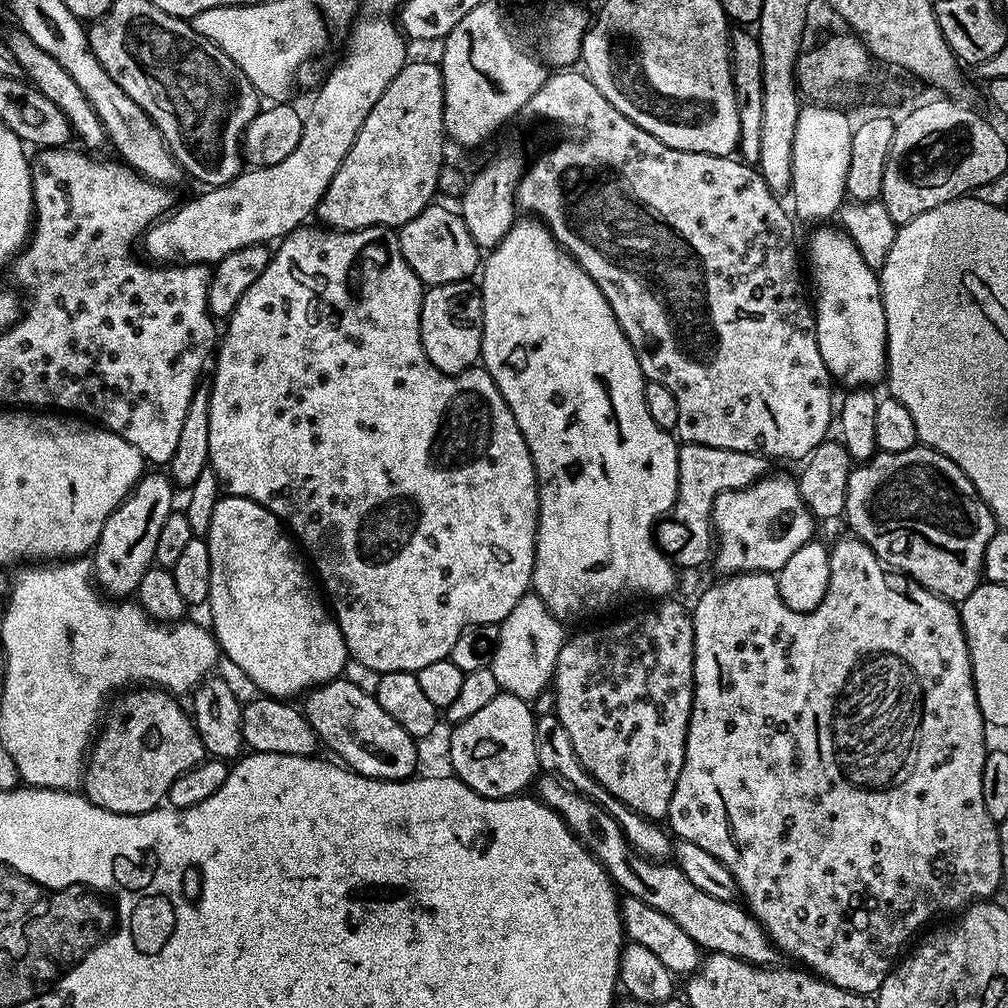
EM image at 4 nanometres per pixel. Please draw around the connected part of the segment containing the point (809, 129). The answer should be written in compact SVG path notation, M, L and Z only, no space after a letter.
M806 102L800 107L797 129L794 130L790 189L794 202L792 212L798 220L823 223L827 221L824 219L835 217L847 199L845 186L854 124L843 112L843 109L815 102Z

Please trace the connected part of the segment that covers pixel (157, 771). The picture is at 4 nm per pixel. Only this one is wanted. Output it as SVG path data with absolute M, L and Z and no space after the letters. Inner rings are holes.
M136 686L120 698L120 705L107 713L90 745L82 792L99 808L118 814L142 814L161 807L174 778L202 763L206 753L191 715L173 693L155 686Z

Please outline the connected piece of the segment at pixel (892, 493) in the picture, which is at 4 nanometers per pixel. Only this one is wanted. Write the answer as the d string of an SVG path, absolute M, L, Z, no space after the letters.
M923 446L902 450L902 454L877 451L871 460L857 463L850 474L843 519L845 521L848 520L849 526L852 527L851 535L855 539L861 540L866 546L870 546L870 550L879 558L881 564L907 576L910 580L916 581L917 584L921 584L926 590L938 594L942 599L953 602L963 602L975 588L980 587L984 571L986 546L990 542L992 535L998 531L995 516L988 509L988 505L984 503L983 498L976 492L976 487L970 482L970 478L966 478L963 470L954 462L950 462L950 458L946 458L946 454Z

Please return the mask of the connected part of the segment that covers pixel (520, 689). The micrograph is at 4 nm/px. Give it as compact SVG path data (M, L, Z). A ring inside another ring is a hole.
M534 594L524 596L499 623L498 650L494 650L492 673L498 678L501 692L509 692L532 702L552 683L552 675L558 662L558 654L566 639L565 625Z

